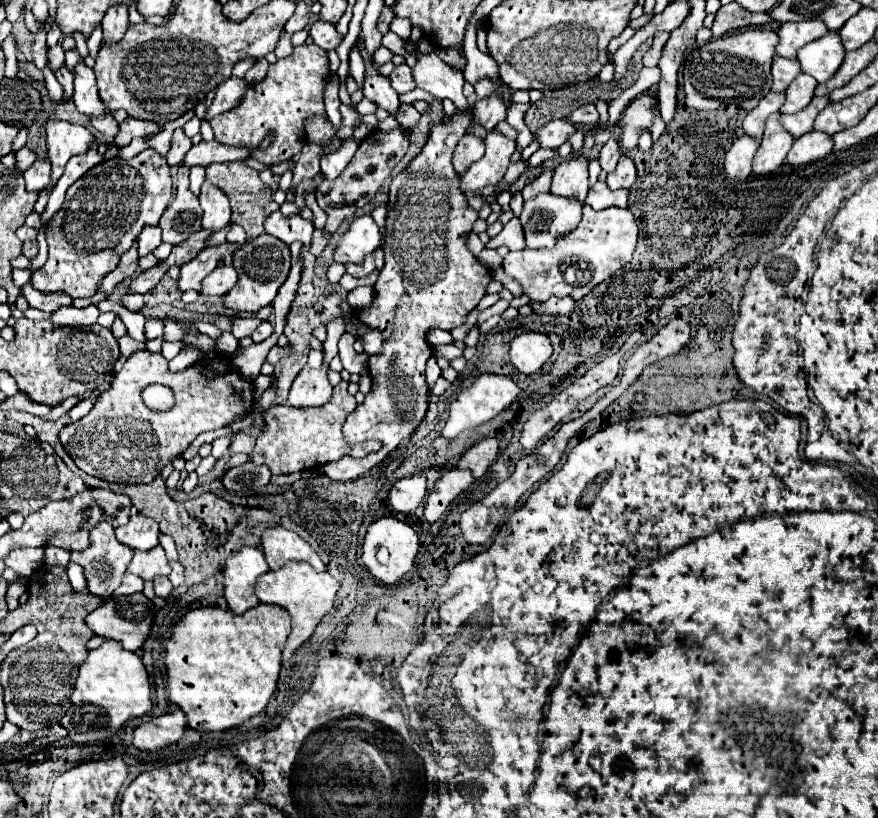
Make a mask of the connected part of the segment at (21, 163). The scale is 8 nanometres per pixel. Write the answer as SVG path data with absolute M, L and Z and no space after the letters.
M21 148L19 152L15 152L15 166L17 166L17 170L21 168L21 172L23 172L23 170L27 170L33 162L35 162L35 154L33 154L29 148Z

